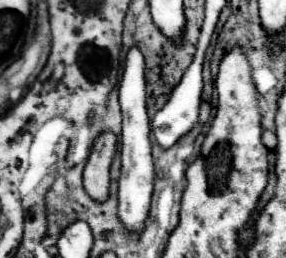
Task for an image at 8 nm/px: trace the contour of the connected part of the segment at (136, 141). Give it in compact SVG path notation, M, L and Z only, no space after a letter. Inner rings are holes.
M132 46L126 54L124 74L118 86L120 108L122 108L122 174L120 174L120 190L118 190L118 218L124 222L128 230L142 232L144 220L150 210L150 196L154 184L154 164L150 154L150 120L146 114L146 80L144 80L144 56L138 46Z

